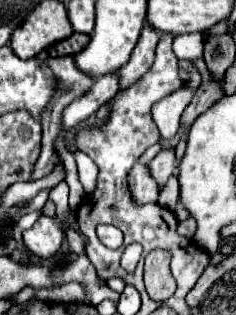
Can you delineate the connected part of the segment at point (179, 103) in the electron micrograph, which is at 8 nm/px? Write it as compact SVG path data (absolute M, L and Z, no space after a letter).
M182 86L182 90L178 90L178 94L174 96L168 96L164 100L160 100L156 106L154 106L154 120L160 128L160 134L162 134L162 140L172 140L178 132L178 124L180 124L180 116L184 112L184 108L190 104L192 100L192 90L188 86Z

